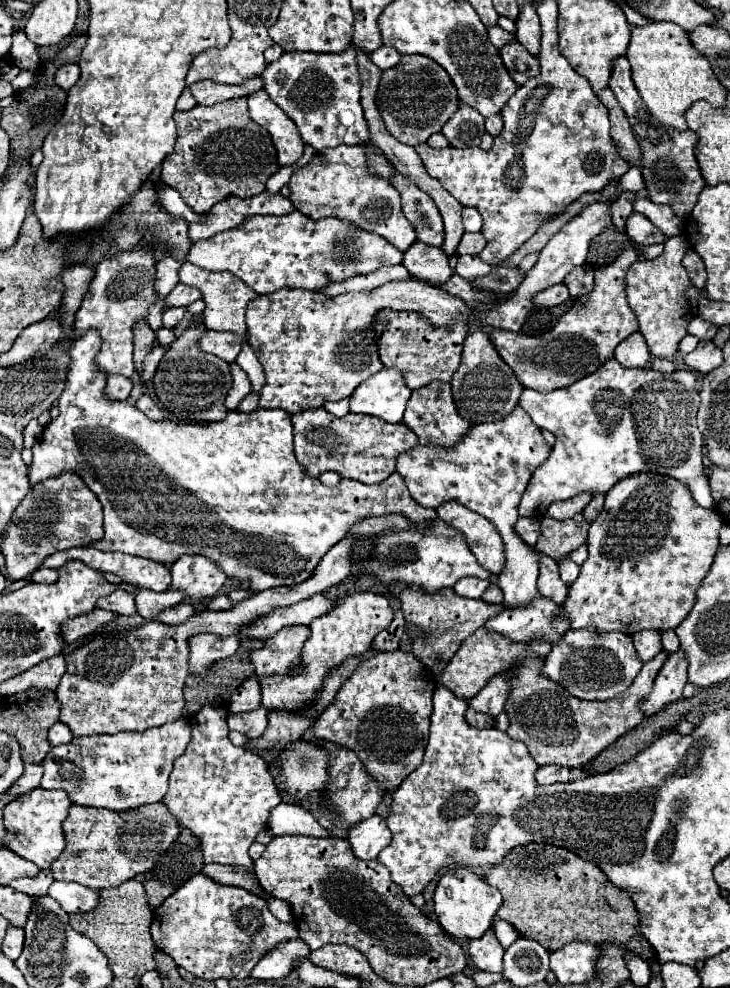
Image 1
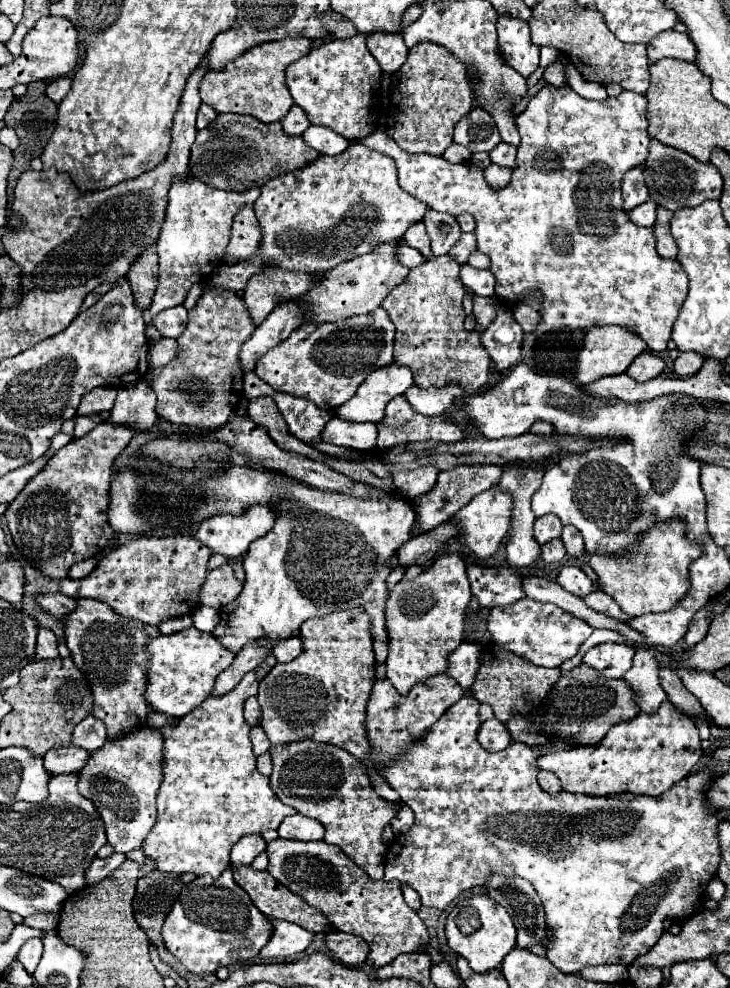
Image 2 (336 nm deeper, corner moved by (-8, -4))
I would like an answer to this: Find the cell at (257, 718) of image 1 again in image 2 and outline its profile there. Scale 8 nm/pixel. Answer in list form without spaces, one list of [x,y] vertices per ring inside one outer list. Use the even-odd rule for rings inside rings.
[[[253,726],[249,736],[251,736],[253,752],[255,752],[257,756],[261,756],[261,754],[265,754],[265,752],[269,750],[269,740],[267,740],[267,734],[265,734],[265,730],[263,730],[261,726]]]

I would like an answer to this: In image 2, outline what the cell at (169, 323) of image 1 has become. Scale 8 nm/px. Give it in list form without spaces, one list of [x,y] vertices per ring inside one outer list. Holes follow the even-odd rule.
[[[175,306],[175,308],[163,310],[151,320],[151,324],[165,338],[179,338],[187,326],[187,310],[185,310],[185,306]]]

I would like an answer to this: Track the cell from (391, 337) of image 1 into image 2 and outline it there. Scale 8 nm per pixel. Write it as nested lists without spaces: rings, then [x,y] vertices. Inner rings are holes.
[[[437,256],[413,268],[405,282],[393,288],[381,304],[395,324],[395,362],[407,366],[421,388],[443,388],[457,382],[463,392],[475,394],[487,382],[491,358],[481,344],[481,334],[463,328],[463,296],[459,264],[451,256]]]

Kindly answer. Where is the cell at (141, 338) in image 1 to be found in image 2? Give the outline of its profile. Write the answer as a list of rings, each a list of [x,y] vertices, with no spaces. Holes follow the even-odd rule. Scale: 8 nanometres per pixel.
[[[155,246],[147,248],[127,272],[127,282],[131,284],[135,306],[145,312],[153,302],[153,294],[157,288],[157,250]]]

